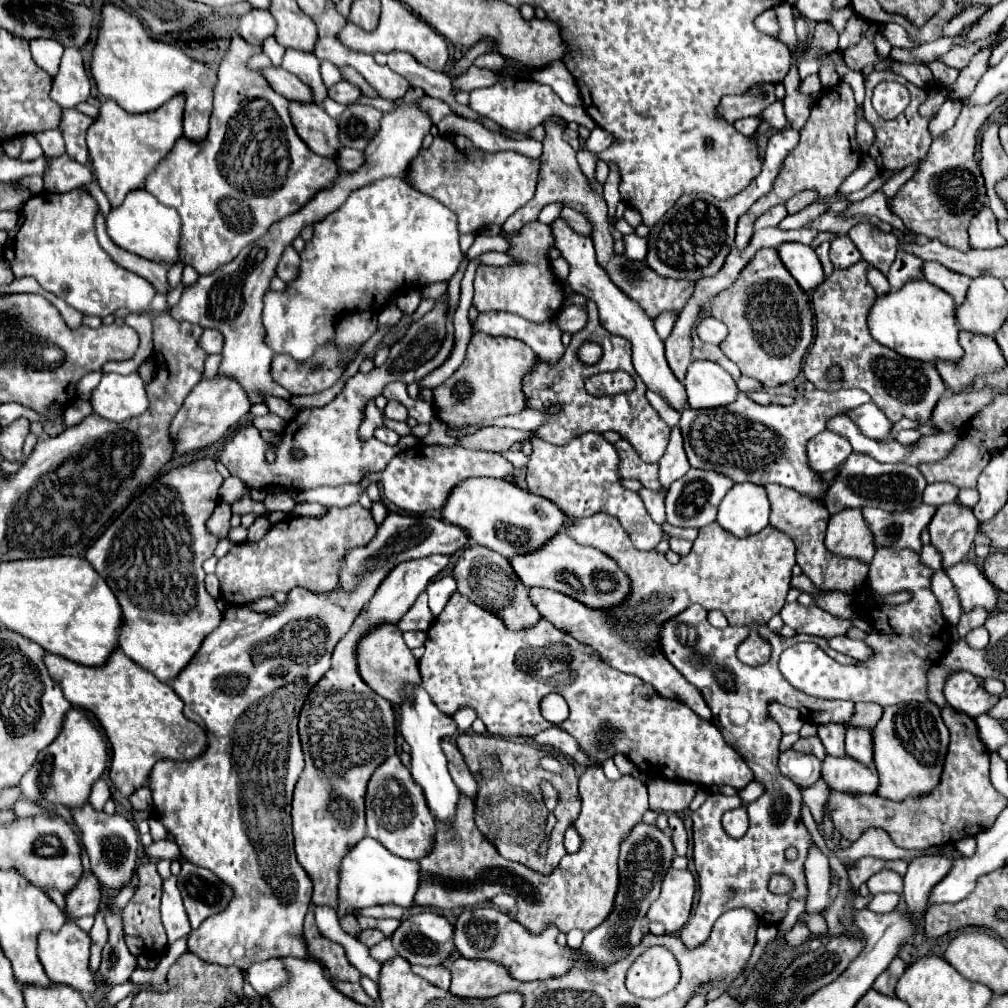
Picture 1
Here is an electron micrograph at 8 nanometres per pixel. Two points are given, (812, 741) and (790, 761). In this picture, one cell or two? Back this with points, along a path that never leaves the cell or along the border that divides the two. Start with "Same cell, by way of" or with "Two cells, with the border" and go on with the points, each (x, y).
Two cells, with the border (792, 749), (796, 750), (797, 752), (815, 755), (817, 758), (819, 758), (819, 760), (822, 761)

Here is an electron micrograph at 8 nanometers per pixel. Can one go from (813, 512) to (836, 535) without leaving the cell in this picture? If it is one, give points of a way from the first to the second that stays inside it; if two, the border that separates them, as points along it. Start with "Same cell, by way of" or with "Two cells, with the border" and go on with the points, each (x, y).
Two cells, with the border (830, 515), (824, 539), (827, 550), (830, 550), (835, 556), (855, 559), (869, 565)

